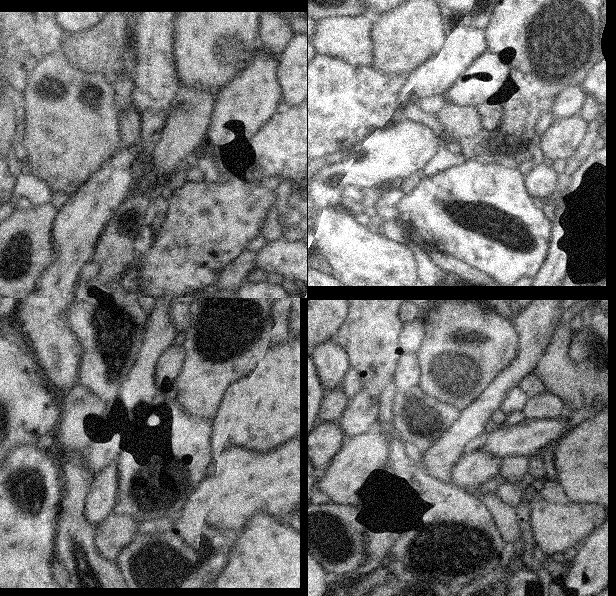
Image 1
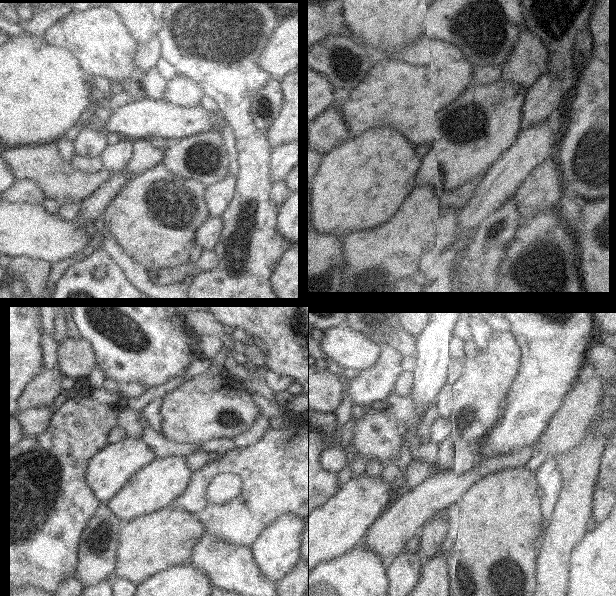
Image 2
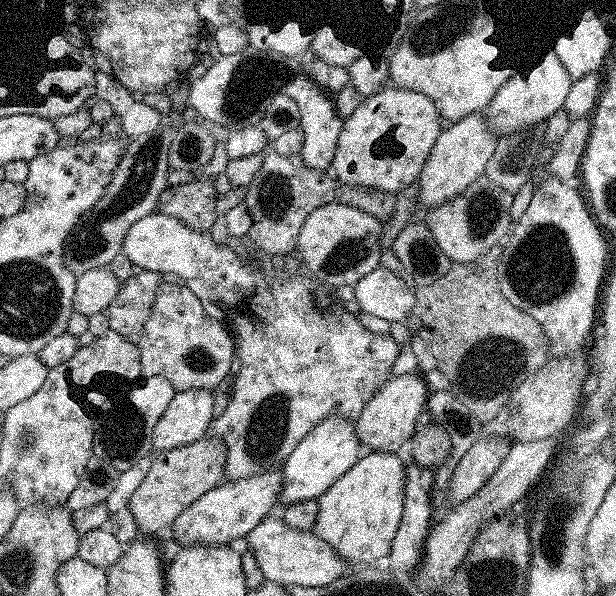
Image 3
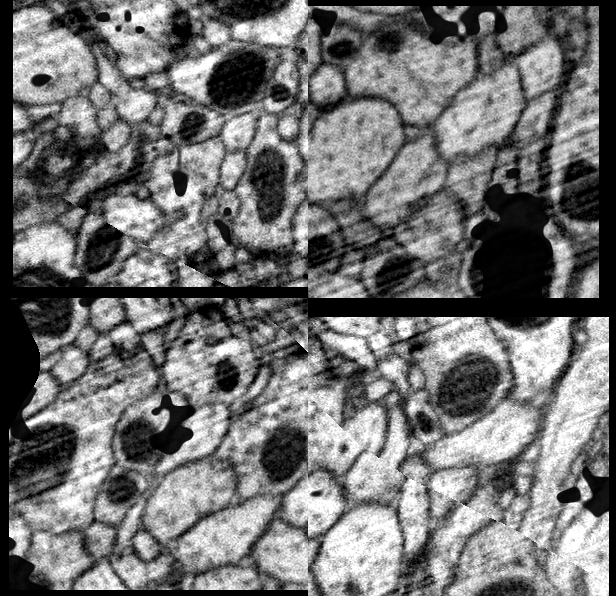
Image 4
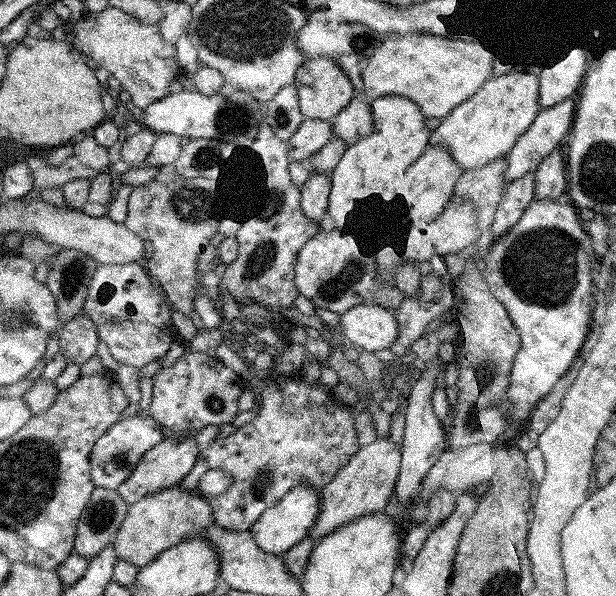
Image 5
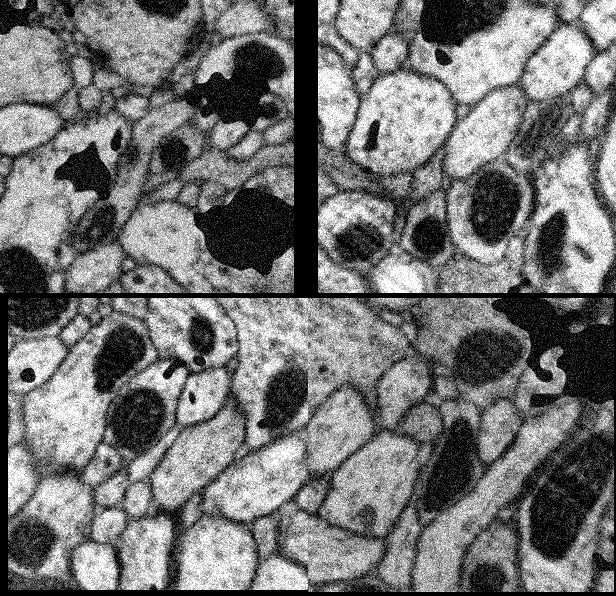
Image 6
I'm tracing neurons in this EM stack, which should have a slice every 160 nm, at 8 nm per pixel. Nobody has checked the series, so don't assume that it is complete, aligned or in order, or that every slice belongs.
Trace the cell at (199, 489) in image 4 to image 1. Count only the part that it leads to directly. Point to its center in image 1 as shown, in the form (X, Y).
(401, 38)

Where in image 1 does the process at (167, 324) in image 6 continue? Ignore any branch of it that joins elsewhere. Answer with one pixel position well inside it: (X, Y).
(399, 148)

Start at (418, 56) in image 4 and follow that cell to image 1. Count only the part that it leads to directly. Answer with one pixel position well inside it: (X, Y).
(235, 484)

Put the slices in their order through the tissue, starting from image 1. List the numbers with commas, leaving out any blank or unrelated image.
1, 2, 5, 4, 3, 6

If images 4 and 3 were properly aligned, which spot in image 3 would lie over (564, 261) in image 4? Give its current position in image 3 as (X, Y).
(596, 263)

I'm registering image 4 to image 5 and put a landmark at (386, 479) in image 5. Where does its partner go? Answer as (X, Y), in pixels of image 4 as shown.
(388, 491)

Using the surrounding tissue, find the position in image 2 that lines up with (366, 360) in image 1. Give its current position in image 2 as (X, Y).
(253, 230)

